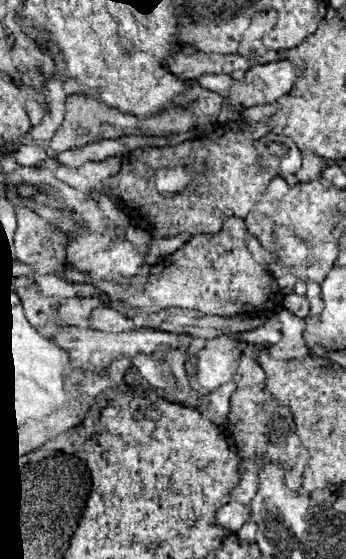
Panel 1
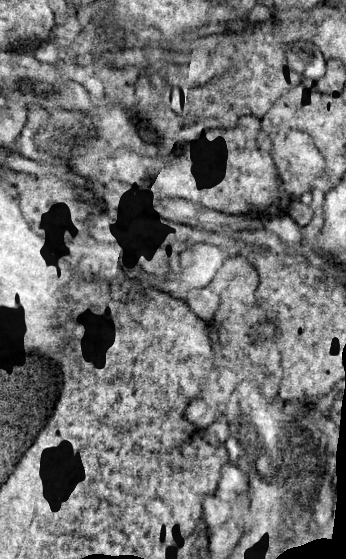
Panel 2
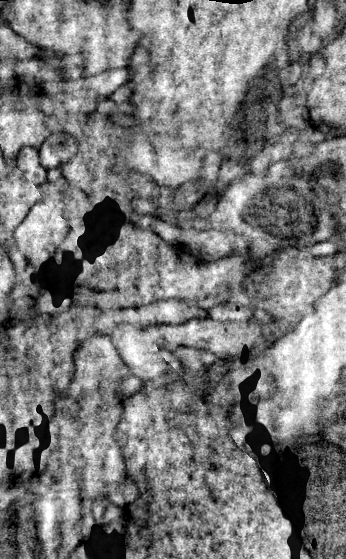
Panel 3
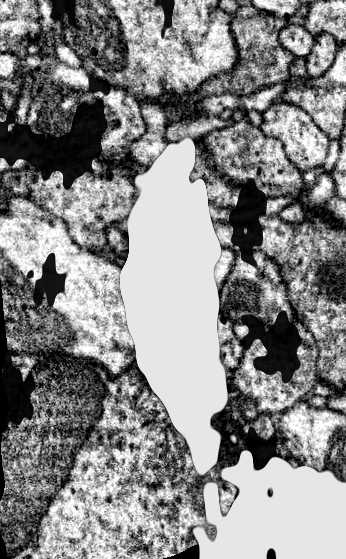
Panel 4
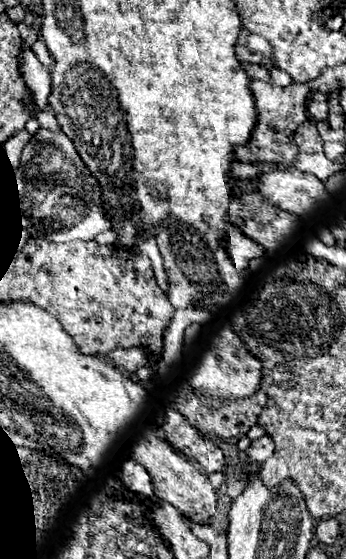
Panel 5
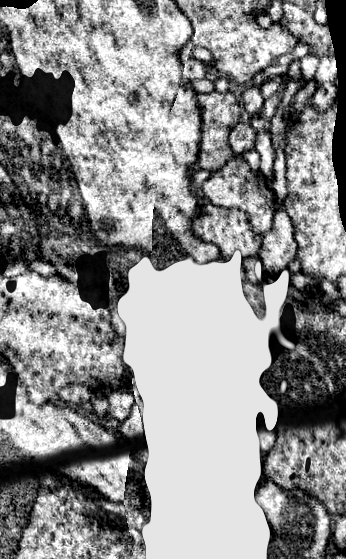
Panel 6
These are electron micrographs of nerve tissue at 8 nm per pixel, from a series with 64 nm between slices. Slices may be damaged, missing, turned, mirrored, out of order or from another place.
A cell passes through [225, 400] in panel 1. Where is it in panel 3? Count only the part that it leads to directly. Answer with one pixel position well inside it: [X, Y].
[127, 385]

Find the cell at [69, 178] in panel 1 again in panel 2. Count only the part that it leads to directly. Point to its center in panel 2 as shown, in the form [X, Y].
[121, 83]

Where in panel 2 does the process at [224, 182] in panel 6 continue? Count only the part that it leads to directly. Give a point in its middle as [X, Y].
[298, 159]

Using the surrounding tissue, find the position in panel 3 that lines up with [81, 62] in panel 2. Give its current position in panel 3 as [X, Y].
[276, 141]

